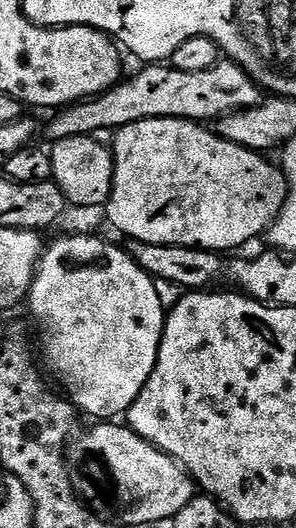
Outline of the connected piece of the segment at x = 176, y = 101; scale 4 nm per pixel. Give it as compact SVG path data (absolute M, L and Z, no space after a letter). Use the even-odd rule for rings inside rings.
M225 58L219 59L212 70L195 70L193 74L184 74L184 70L176 70L162 62L150 62L139 68L142 69L135 76L127 75L107 92L71 104L51 115L54 117L46 128L50 142L90 136L97 129L120 129L132 122L152 118L216 122L233 112L255 108L264 99L263 89L252 77L239 64Z

